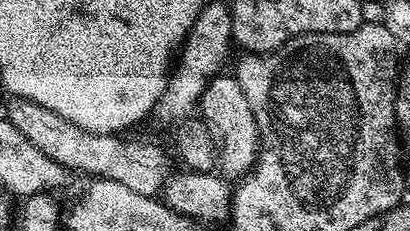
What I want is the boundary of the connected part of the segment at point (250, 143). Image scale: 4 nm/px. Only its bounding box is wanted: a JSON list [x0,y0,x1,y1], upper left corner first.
[199,73,261,173]

